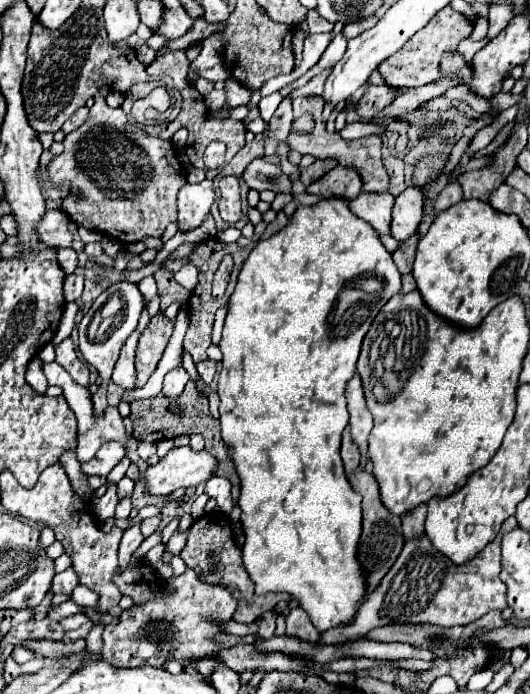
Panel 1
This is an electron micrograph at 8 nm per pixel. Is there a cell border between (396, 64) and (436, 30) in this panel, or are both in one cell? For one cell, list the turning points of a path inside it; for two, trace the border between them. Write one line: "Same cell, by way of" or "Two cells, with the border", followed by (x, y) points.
Same cell, by way of (415, 57)

